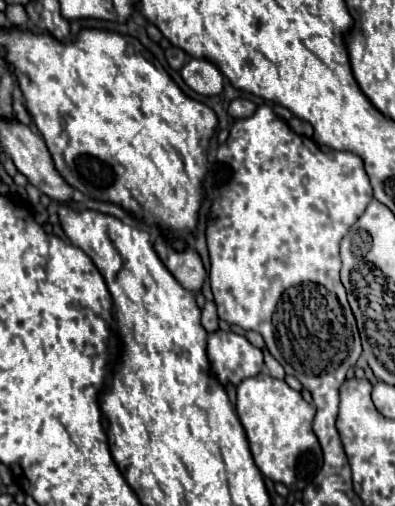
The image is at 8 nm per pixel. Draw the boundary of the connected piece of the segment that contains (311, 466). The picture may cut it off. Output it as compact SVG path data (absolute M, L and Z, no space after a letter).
M260 372L252 378L244 378L236 386L236 412L260 472L288 488L304 490L322 466L322 450L312 430L314 408L302 398L302 394L292 390L284 380Z

